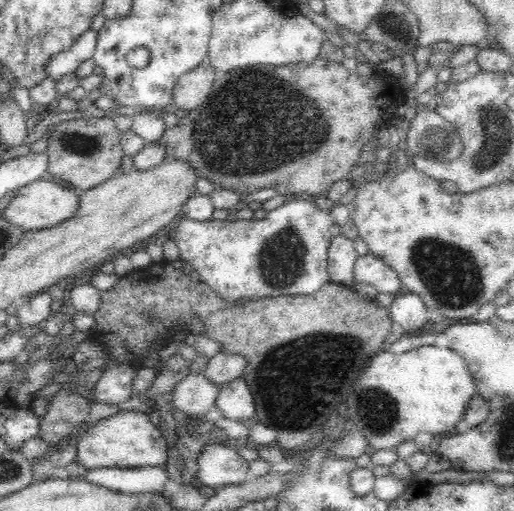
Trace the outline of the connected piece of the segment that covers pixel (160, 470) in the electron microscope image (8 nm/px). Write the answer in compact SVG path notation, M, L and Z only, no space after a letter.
M163 464L155 467L149 465L133 468L95 468L86 470L76 479L83 479L116 493L163 494L169 475L165 464Z

